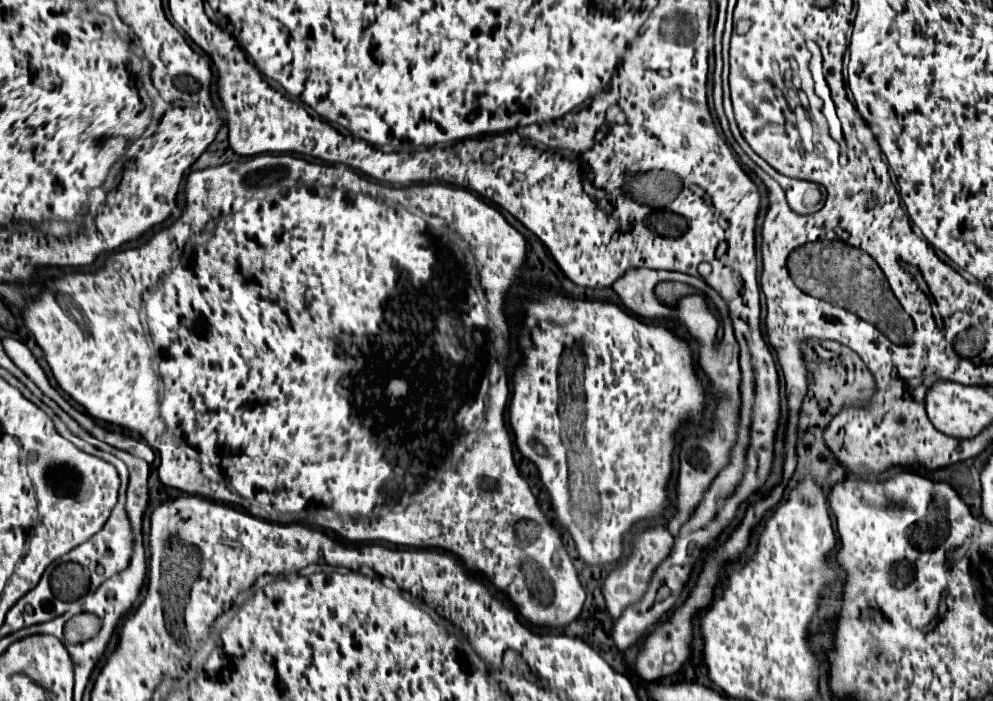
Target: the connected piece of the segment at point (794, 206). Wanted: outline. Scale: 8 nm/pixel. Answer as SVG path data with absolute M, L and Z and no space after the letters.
M765 164L765 172L779 182L779 186L785 190L787 204L793 212L797 214L813 214L823 208L823 194L821 188L815 182L805 182L805 180L795 180L779 174L773 170L769 164Z

